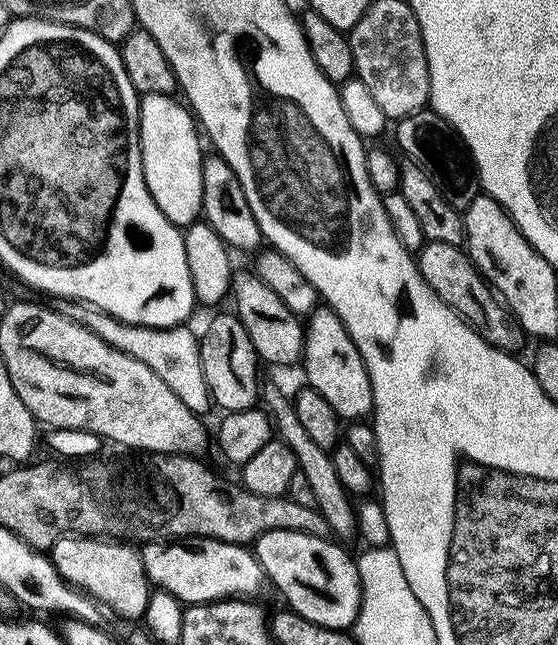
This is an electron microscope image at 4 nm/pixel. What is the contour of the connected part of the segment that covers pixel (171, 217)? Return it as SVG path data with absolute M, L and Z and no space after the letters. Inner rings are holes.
M146 96L141 99L140 149L144 155L146 186L154 202L158 202L158 210L162 210L169 222L181 230L197 223L204 211L206 152L200 149L199 135L193 113L176 96Z

